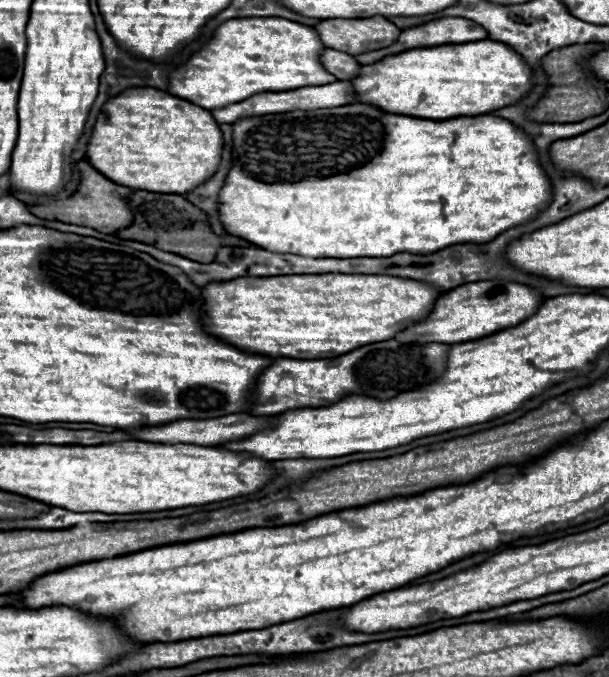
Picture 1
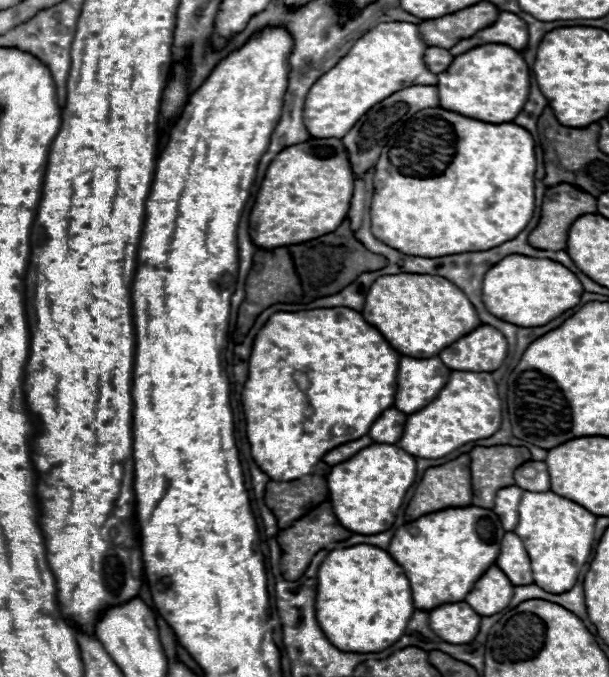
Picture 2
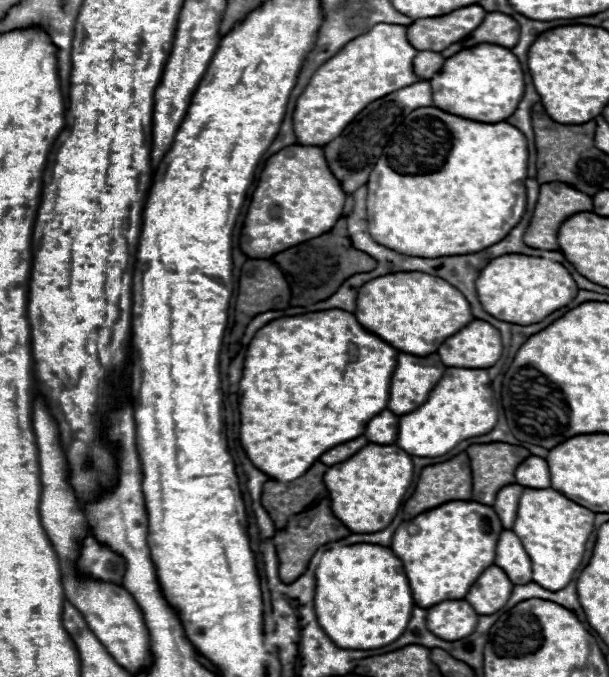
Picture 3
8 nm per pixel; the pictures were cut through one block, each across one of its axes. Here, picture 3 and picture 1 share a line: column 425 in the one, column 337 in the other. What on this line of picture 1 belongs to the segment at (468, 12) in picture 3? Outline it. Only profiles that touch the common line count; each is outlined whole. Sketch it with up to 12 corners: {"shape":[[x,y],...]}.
{"shape":[[386,18],[316,24],[326,48],[364,54],[396,42]]}

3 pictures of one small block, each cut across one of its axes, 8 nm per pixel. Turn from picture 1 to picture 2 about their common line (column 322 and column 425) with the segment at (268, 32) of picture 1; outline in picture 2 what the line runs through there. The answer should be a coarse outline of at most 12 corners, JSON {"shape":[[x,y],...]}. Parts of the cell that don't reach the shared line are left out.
{"shape":[[382,22],[306,94],[312,138],[436,86],[410,22]]}

